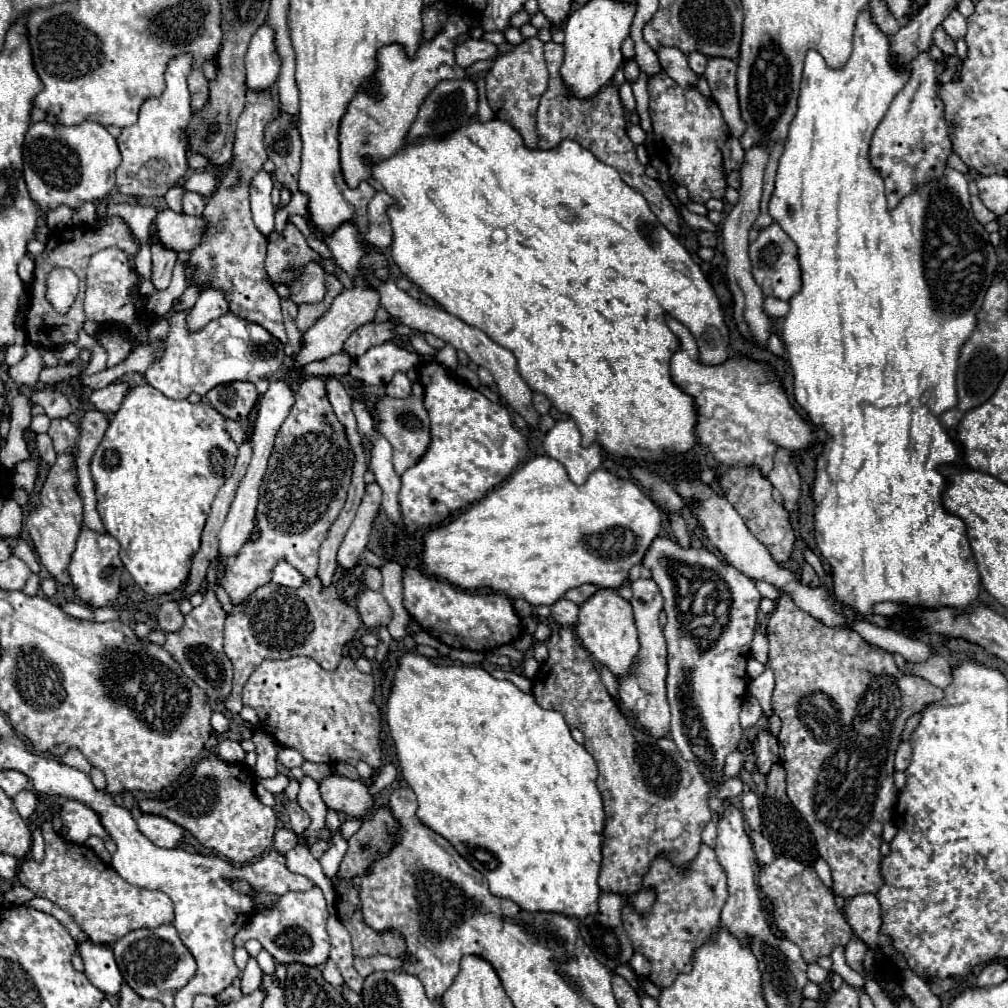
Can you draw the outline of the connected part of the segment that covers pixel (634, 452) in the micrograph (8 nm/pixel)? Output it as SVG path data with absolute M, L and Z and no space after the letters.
M473 119L471 125L453 131L443 141L425 139L411 147L403 147L387 161L373 165L371 171L373 177L385 187L385 191L397 199L397 207L391 207L387 213L393 227L391 257L401 273L405 273L415 285L419 285L423 293L443 305L445 311L459 317L463 323L481 329L497 345L509 349L515 355L519 373L531 387L531 391L545 395L557 411L567 413L575 419L583 435L583 447L597 443L611 457L631 457L637 461L661 463L667 455L685 455L697 445L695 399L671 381L669 361L673 353L679 351L679 339L667 327L665 317L669 315L681 321L691 331L699 347L699 363L703 365L721 365L729 359L729 329L725 325L719 299L699 265L691 259L687 249L657 221L645 197L629 187L613 167L595 159L591 151L583 149L575 141L565 139L557 149L551 151L527 149L521 135L509 123L503 123L499 119L481 123L479 119Z

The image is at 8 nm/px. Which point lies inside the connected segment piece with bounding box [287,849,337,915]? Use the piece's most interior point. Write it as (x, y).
(304, 863)

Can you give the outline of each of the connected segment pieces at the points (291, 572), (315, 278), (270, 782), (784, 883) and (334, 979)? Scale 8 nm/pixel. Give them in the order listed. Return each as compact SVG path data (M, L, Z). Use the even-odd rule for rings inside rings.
M277 561L275 569L273 569L273 583L277 585L285 585L285 587L301 587L305 581L305 577L287 561Z
M309 263L303 271L303 275L297 277L297 281L291 287L291 297L295 303L315 303L321 301L325 295L325 285L323 285L323 275L325 271L315 265Z
M277 773L273 779L263 779L261 781L263 783L263 787L269 791L269 793L283 793L283 789L287 787L287 783L289 783L289 779L283 775L283 773Z
M777 855L769 865L759 863L759 889L771 905L773 927L801 949L807 963L817 963L819 957L829 957L835 947L847 947L851 927L835 905L831 889L817 877L811 865L785 855Z
M329 959L325 965L323 965L323 979L327 981L327 983L331 983L333 987L339 987L341 983L343 983L343 977L341 977L341 973L339 973L339 969L337 969L337 965Z

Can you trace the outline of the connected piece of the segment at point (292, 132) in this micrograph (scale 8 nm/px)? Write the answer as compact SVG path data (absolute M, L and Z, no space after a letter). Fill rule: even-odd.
M277 113L277 117L267 123L265 149L269 159L275 163L273 177L295 193L301 161L301 139L297 127L289 123L289 115Z

